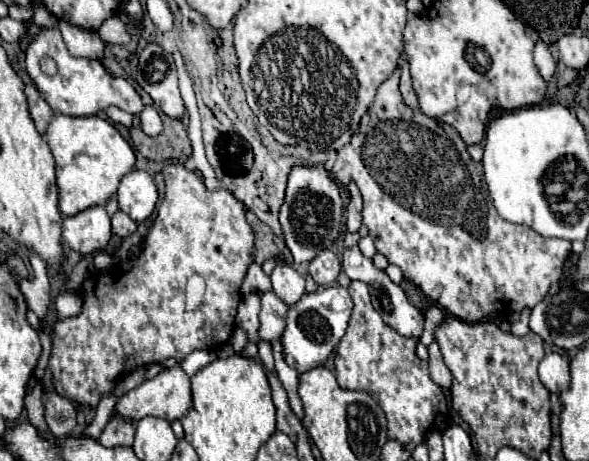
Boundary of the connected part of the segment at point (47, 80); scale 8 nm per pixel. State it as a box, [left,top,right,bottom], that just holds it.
[25,27,143,117]

